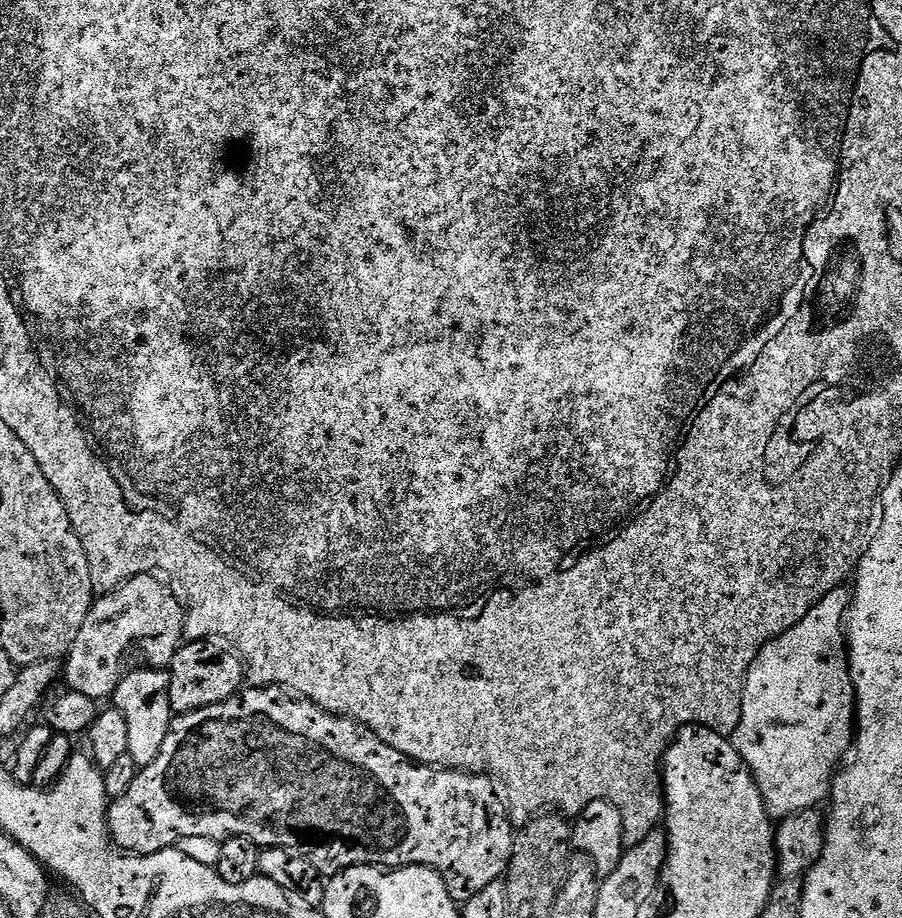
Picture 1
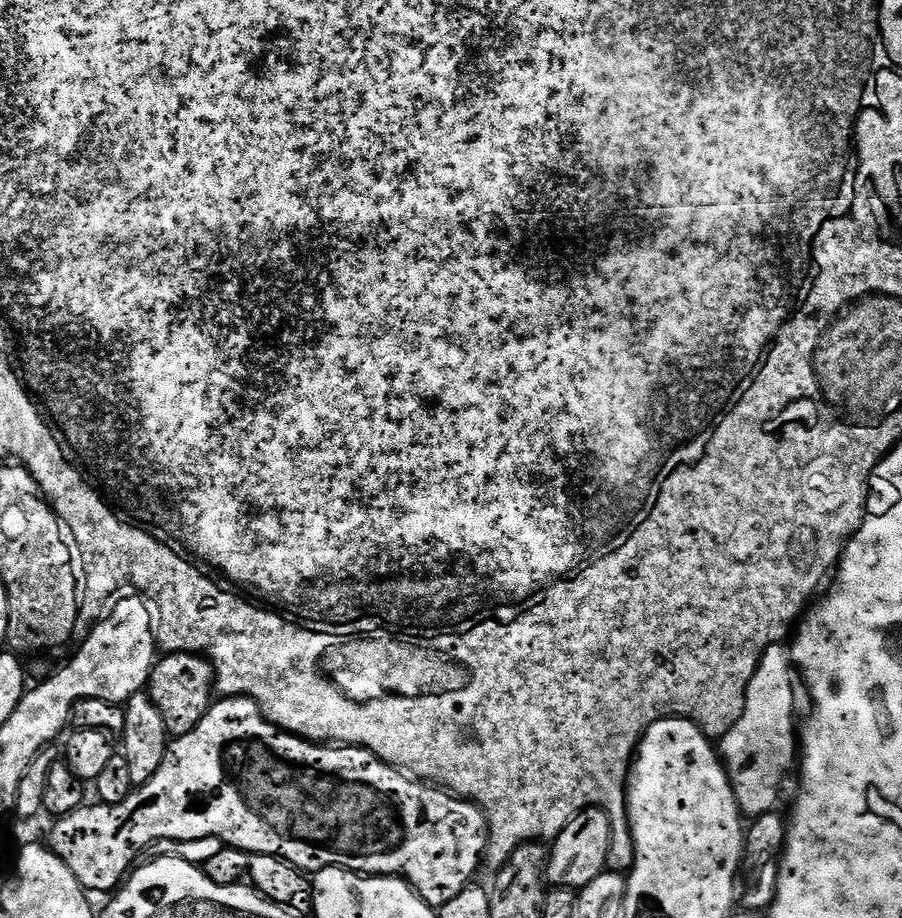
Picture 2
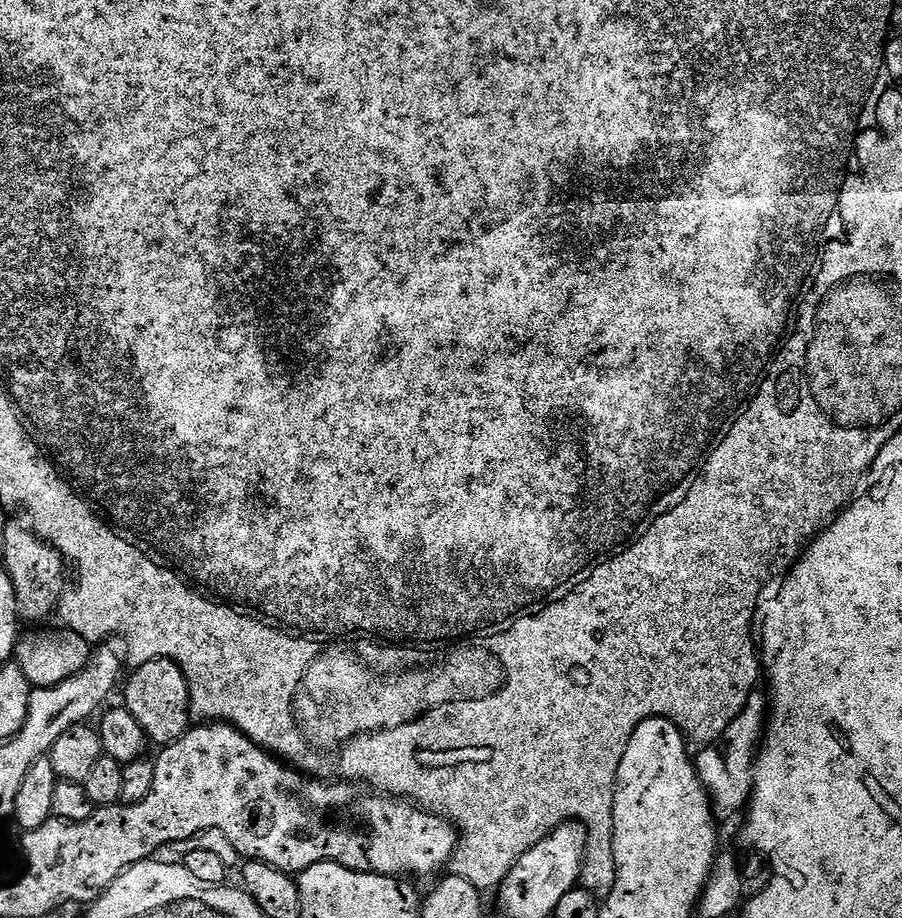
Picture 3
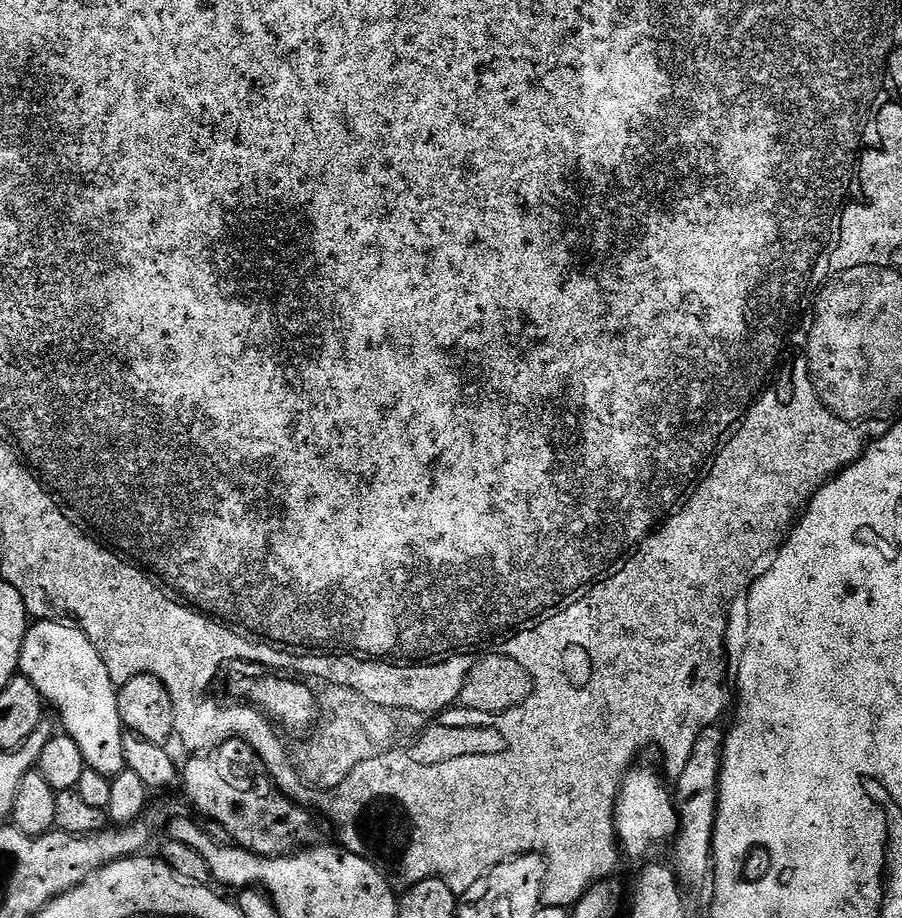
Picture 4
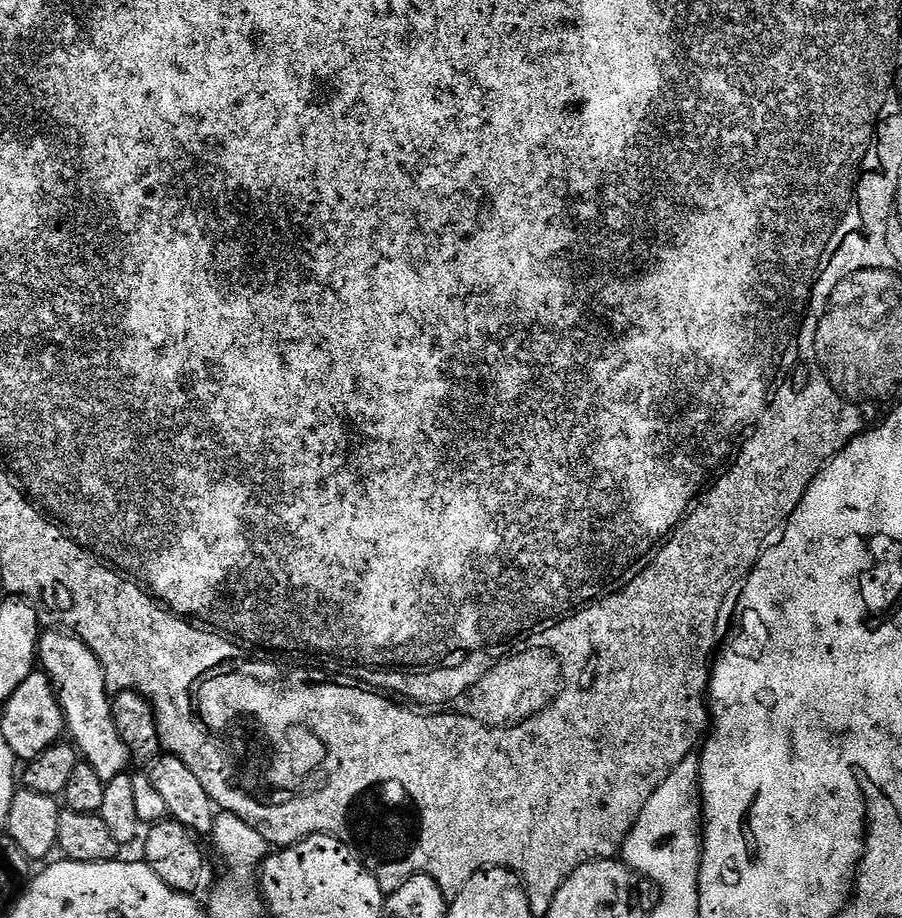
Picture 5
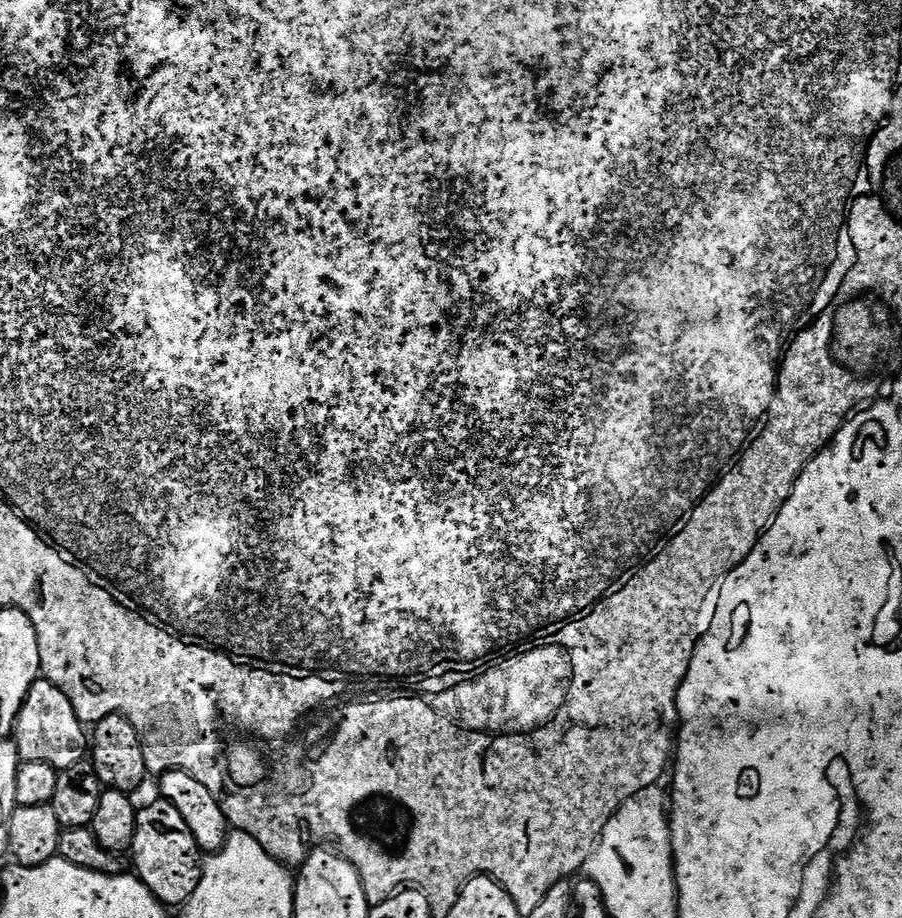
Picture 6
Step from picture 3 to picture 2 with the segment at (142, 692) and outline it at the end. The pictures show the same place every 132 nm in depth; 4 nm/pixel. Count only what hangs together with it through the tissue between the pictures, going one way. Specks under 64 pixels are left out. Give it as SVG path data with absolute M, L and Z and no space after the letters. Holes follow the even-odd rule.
M169 652L157 659L146 691L154 706L158 706L158 714L162 714L162 722L166 722L169 737L190 734L190 730L194 730L194 726L202 722L202 718L214 703L214 669L199 654Z

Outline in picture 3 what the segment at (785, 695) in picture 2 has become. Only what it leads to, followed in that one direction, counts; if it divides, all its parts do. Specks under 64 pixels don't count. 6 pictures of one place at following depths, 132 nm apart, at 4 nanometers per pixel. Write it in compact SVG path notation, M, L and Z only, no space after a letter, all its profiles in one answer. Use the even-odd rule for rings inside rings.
M754 694L748 699L748 704L738 714L738 718L734 718L730 726L726 726L719 740L699 749L694 760L696 773L712 801L712 811L717 821L732 820L736 812L743 813L747 809L752 798L752 769L765 731L766 700L760 694Z

